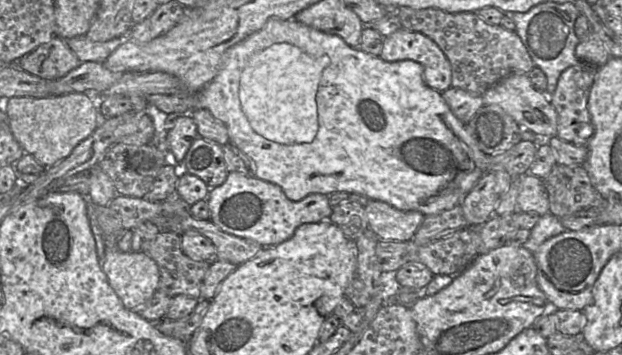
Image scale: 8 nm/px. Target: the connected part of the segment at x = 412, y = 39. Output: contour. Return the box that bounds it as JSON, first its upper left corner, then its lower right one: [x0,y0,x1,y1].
[379,27,451,93]

